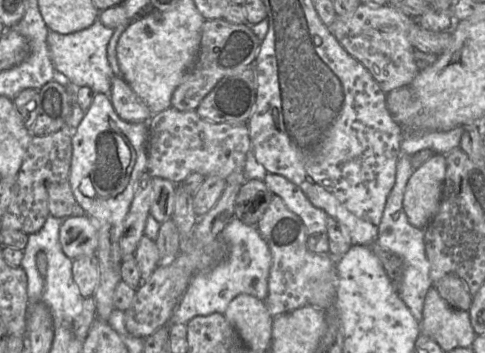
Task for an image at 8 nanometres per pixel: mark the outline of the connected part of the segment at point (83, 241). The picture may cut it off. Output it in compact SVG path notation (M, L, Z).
M70 216L63 220L59 240L64 254L71 260L96 254L98 233L94 222L87 216Z

